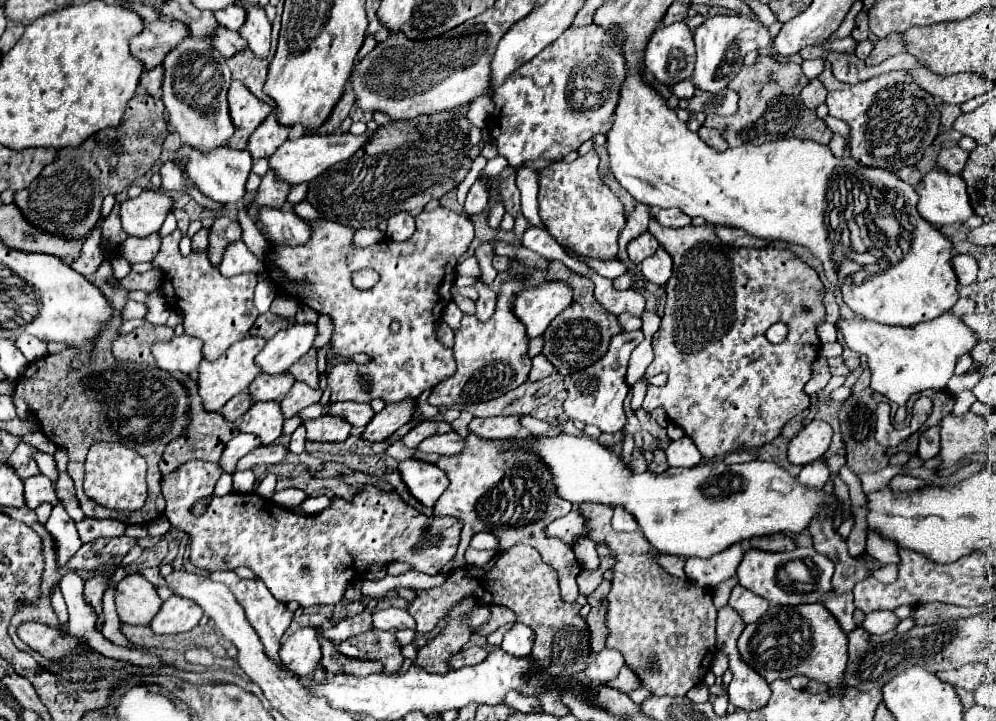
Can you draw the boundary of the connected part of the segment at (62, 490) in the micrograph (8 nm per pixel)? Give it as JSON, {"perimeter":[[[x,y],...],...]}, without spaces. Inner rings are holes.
{"perimeter":[[[59,471],[57,485],[55,485],[55,493],[57,493],[59,501],[63,503],[65,511],[69,513],[69,517],[71,517],[73,521],[81,521],[81,519],[83,519],[83,511],[79,509],[79,503],[77,503],[77,497],[75,497],[73,481],[71,481],[71,477],[69,477],[65,471]]]}

